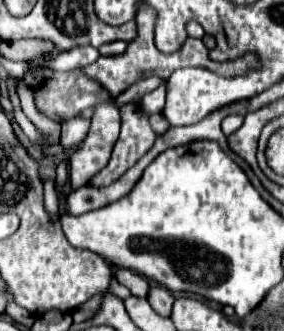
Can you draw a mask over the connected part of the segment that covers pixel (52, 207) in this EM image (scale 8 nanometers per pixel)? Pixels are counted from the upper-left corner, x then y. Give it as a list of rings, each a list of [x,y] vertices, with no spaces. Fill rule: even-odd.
[[[51,180],[44,182],[44,206],[46,211],[53,217],[59,217],[58,197],[55,190],[55,185]]]

